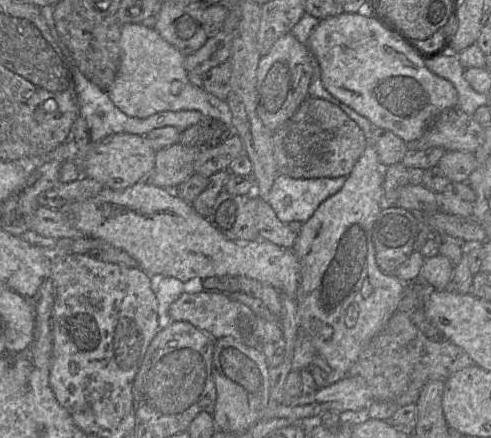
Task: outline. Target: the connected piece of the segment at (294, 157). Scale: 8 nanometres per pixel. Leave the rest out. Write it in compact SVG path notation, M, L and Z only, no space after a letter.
M311 96L273 132L272 137L279 175L298 179L347 177L367 144L368 137L340 107Z

